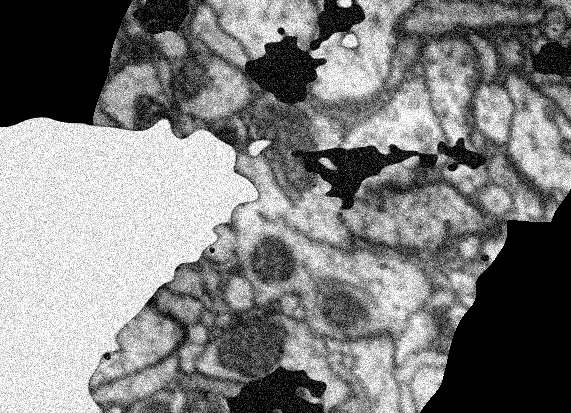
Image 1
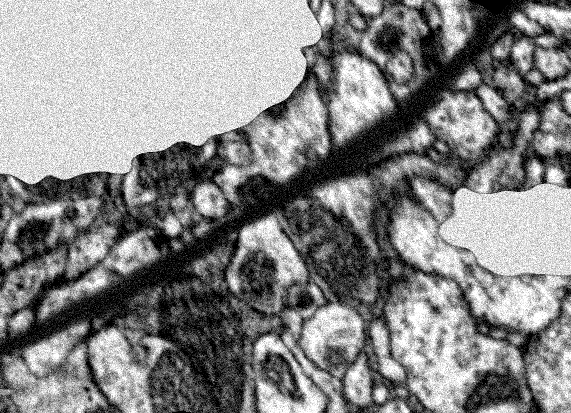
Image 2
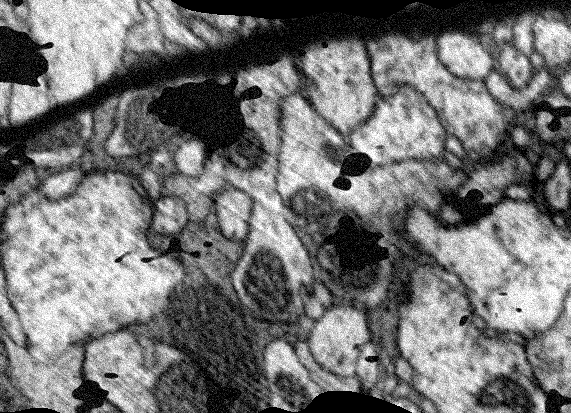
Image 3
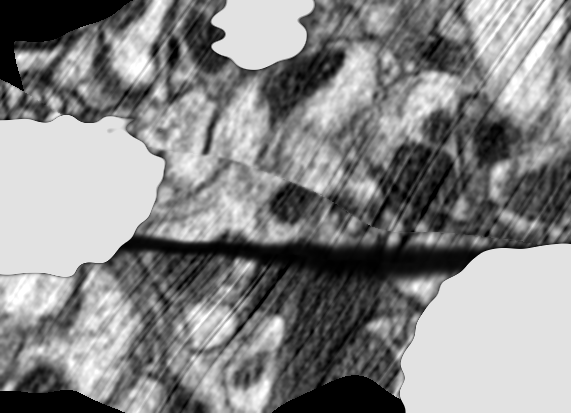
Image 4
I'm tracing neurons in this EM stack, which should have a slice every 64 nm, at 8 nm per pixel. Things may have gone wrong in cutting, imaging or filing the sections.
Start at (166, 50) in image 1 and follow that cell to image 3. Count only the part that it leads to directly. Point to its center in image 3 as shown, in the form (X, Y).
(367, 367)

